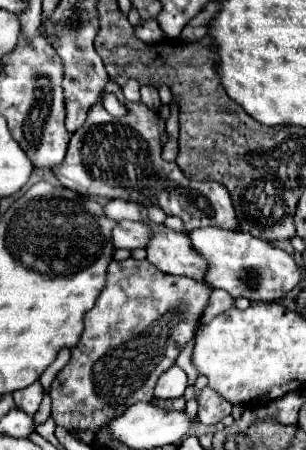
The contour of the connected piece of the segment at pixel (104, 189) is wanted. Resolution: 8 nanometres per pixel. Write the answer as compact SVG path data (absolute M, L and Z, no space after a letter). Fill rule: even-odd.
M108 82L104 90L116 94L116 98L126 104L128 116L114 118L102 104L96 104L84 126L72 134L62 166L54 168L58 180L80 194L108 200L122 198L140 206L160 206L168 216L182 218L186 232L204 226L236 230L238 220L234 218L234 206L228 190L220 182L192 180L176 162L166 162L162 158L162 136L166 132L162 116L144 102L128 102L122 98L122 90L116 82Z

